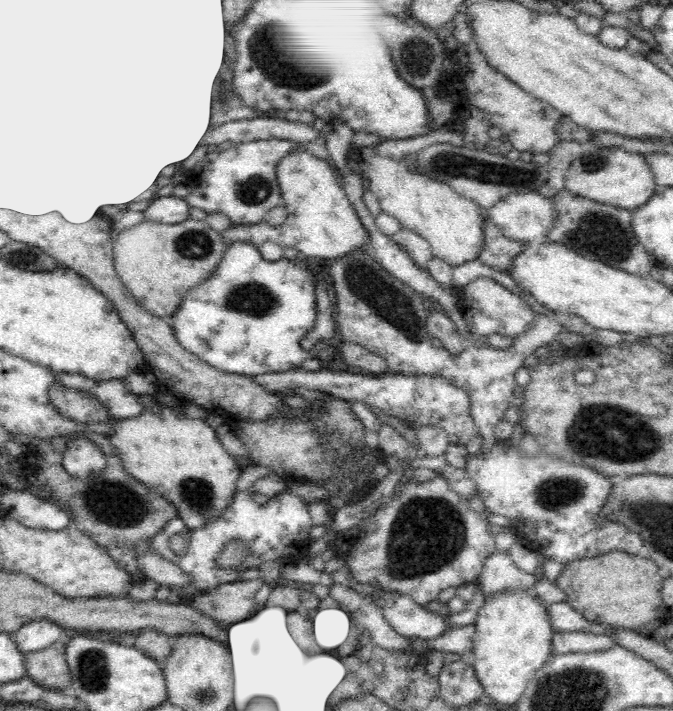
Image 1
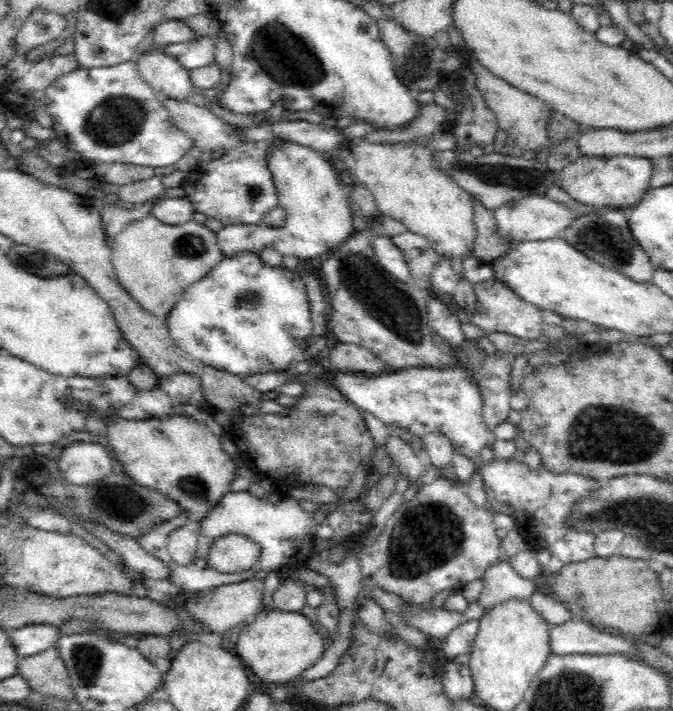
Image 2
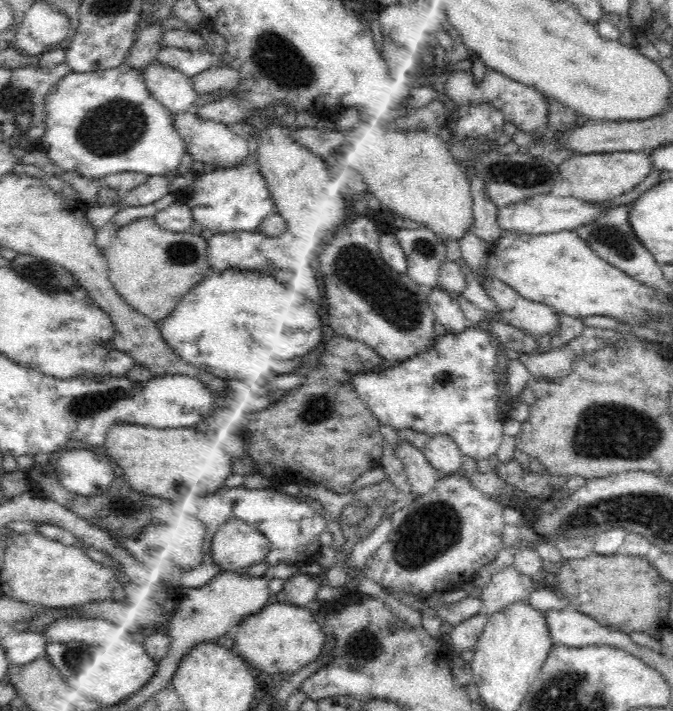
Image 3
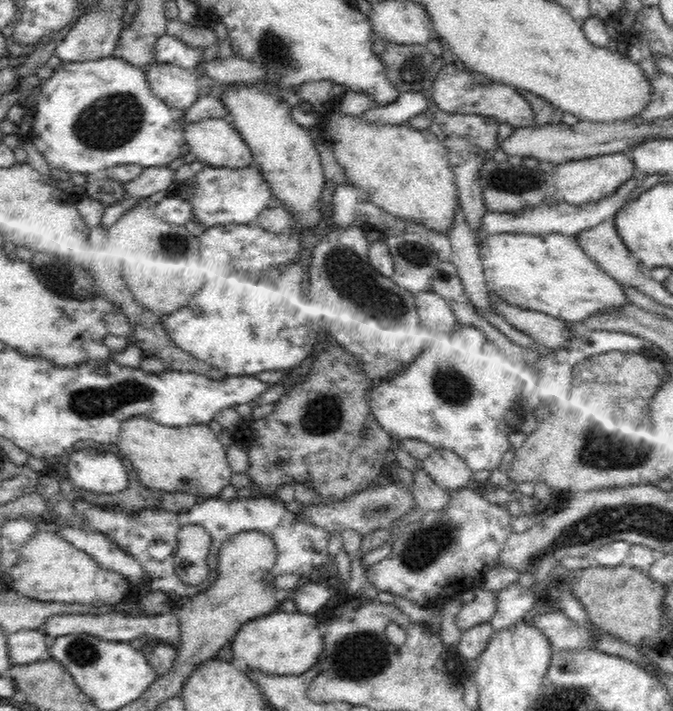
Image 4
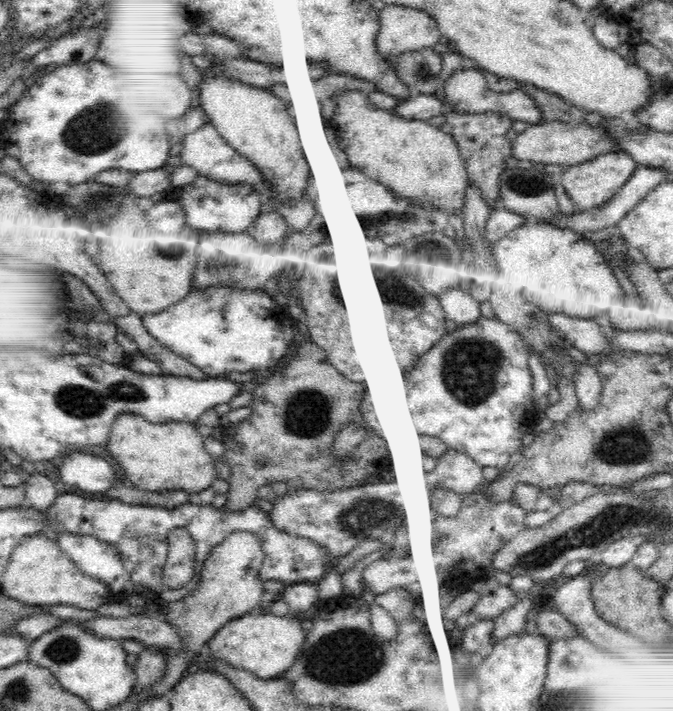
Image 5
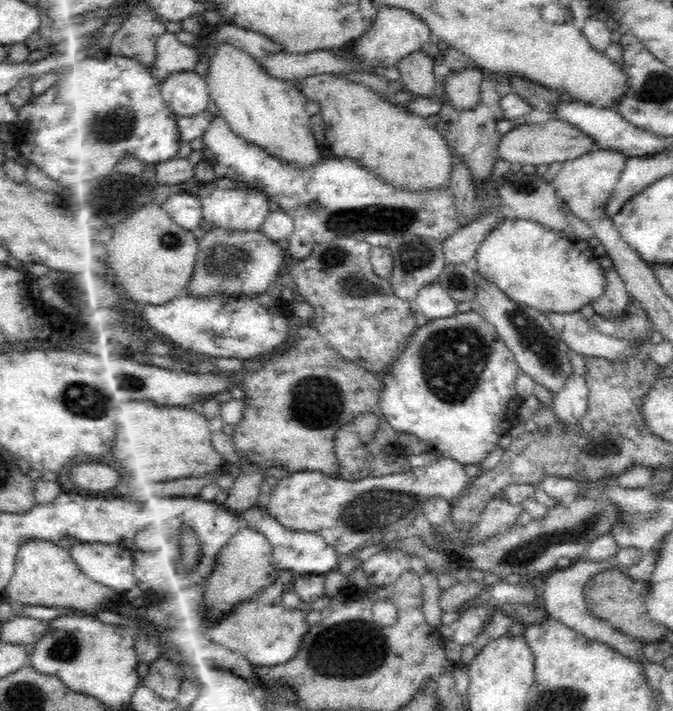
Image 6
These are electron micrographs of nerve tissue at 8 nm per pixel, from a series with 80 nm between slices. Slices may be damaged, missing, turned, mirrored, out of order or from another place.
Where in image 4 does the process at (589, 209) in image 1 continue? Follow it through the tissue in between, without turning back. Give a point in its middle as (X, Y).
(604, 246)

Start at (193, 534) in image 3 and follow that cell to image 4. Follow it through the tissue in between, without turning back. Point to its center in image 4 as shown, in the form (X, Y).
(192, 554)

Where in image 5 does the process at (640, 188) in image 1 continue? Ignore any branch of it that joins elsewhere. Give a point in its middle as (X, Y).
(590, 185)

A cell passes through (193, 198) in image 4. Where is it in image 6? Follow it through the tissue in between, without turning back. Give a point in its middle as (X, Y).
(228, 206)

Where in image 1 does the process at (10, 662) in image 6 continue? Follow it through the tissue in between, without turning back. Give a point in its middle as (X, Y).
(33, 637)

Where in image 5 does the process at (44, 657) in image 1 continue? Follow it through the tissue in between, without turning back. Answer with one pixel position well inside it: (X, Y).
(29, 691)

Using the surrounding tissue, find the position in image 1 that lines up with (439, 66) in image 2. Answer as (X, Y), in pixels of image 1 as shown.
(439, 66)

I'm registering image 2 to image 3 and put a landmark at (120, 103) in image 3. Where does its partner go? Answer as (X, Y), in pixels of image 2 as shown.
(123, 97)

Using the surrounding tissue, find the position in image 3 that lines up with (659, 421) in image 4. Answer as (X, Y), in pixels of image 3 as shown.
(669, 416)

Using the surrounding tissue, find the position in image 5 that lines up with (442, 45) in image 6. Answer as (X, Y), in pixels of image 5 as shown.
(447, 48)

